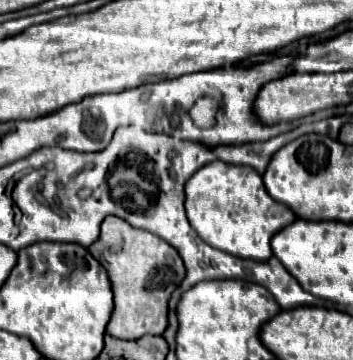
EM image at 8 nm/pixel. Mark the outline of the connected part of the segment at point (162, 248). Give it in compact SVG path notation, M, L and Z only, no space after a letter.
M106 217L100 239L90 245L92 255L108 269L114 291L114 311L106 331L118 339L140 339L142 335L162 335L168 327L168 301L172 291L184 281L186 269L178 251L146 229L132 227L120 217Z

